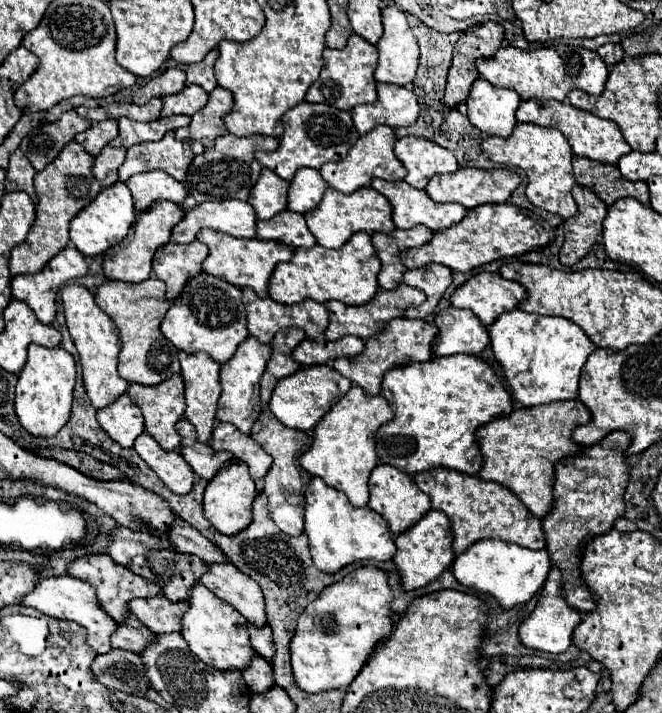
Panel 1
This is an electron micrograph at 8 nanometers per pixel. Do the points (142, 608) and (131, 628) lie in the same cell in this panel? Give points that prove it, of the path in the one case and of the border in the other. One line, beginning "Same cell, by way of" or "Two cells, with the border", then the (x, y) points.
Two cells, with the border (129, 614), (134, 614), (142, 622), (142, 625), (145, 625), (148, 629), (150, 629), (152, 633), (155, 634)

